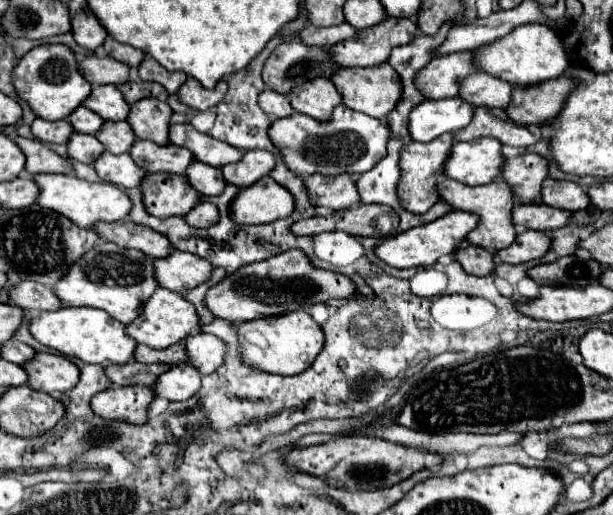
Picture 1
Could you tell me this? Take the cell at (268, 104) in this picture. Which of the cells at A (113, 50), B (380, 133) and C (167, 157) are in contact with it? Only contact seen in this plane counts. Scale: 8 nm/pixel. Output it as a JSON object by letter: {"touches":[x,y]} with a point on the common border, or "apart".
{"A":"apart","B":{"touches":[284,117]},"C":"apart"}

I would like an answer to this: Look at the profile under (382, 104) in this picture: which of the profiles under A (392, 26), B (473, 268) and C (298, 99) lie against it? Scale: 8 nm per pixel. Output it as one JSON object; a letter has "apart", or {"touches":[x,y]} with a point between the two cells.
{"A":{"touches":[363,66]},"B":"apart","C":{"touches":[336,90]}}

